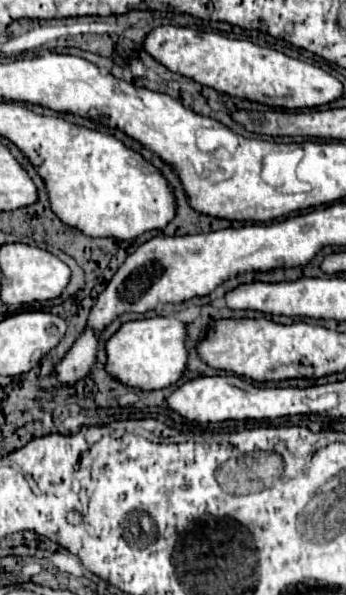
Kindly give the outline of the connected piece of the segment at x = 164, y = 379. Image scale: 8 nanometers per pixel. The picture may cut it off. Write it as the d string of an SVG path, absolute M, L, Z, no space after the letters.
M154 316L154 318L126 322L106 342L108 372L122 384L134 386L140 390L168 388L182 378L188 366L186 336L188 336L188 324L178 318Z

